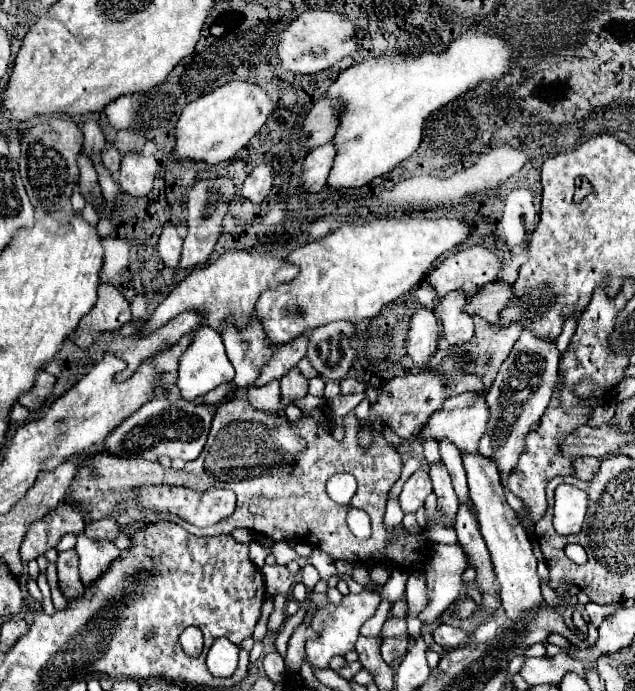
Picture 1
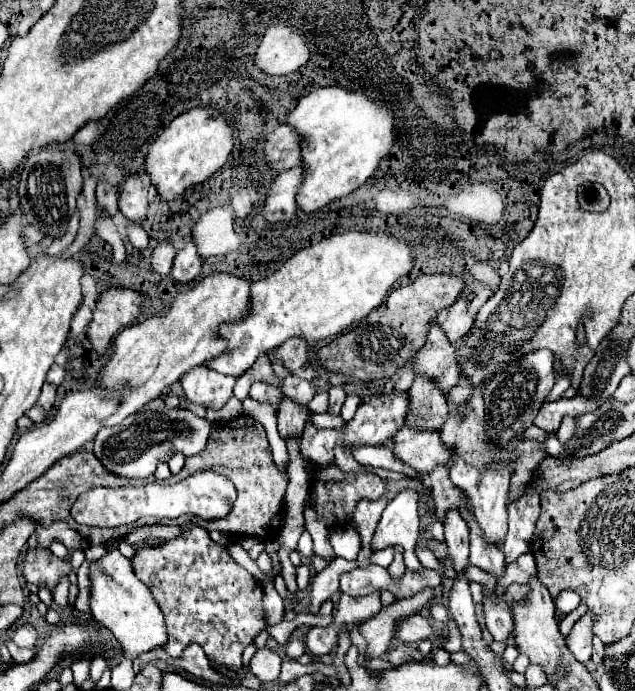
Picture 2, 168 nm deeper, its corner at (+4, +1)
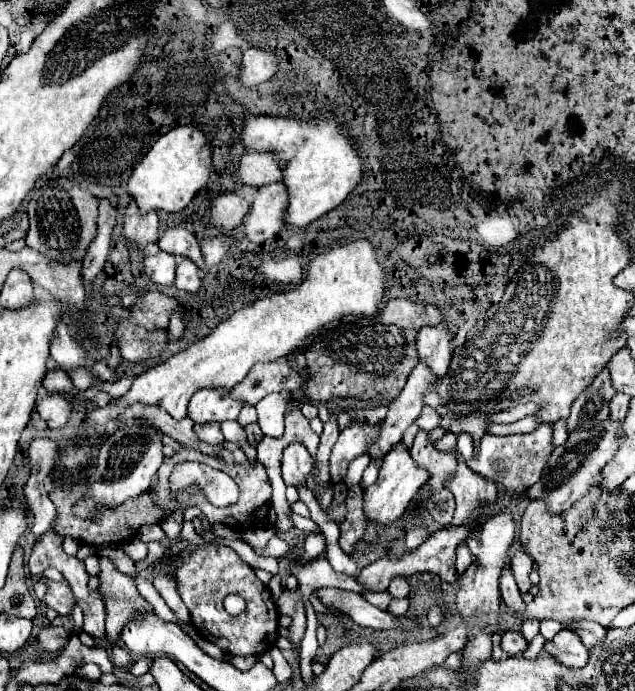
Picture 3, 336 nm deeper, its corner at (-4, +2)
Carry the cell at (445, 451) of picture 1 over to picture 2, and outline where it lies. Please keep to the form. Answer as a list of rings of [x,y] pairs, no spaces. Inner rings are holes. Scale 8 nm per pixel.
[[[462,505],[460,515],[468,523],[468,529],[470,529],[470,563],[488,573],[494,573],[496,577],[502,577],[504,565],[506,565],[504,553],[494,543],[486,541],[470,505]]]

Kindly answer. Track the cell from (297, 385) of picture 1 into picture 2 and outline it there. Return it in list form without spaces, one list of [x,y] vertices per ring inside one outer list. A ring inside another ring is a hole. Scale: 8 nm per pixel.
[[[284,395],[278,407],[278,431],[282,439],[290,435],[302,435],[306,417],[308,417],[308,409]]]

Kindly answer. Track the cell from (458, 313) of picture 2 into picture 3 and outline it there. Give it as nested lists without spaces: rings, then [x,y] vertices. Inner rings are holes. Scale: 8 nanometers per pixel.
[[[444,324],[420,328],[416,336],[418,360],[424,362],[436,378],[442,378],[450,364],[450,332]]]

